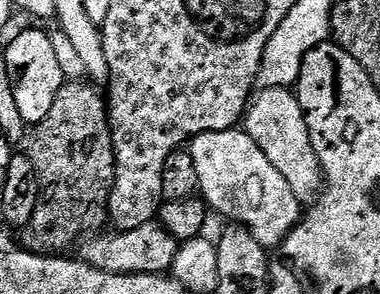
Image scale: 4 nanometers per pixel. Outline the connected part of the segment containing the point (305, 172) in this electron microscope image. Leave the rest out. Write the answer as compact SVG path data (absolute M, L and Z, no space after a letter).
M261 89L253 97L250 107L246 109L244 130L253 138L256 146L264 150L268 162L272 162L272 166L276 166L276 170L284 174L284 182L292 186L299 200L310 202L321 193L324 187L322 166L312 146L306 111L302 109L297 95L291 89Z

